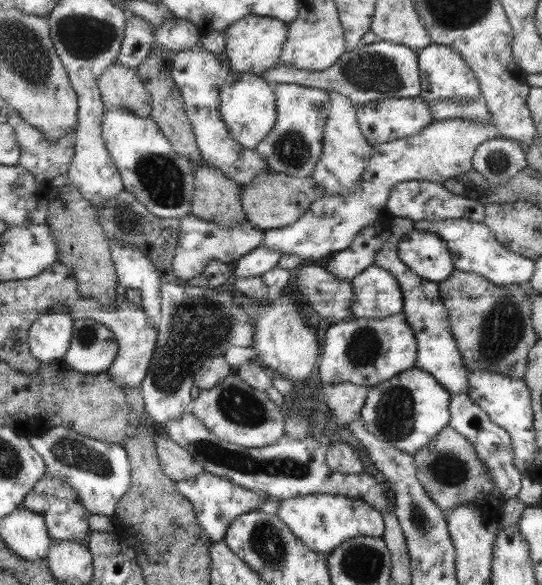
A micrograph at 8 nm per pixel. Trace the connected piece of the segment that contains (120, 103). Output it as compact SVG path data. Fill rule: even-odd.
M111 64L97 81L104 107L125 107L137 117L149 118L151 95L137 76L136 68Z

